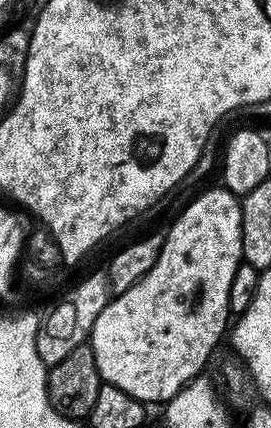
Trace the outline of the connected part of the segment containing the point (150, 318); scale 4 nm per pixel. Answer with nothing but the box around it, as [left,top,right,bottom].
[88,189,243,404]

